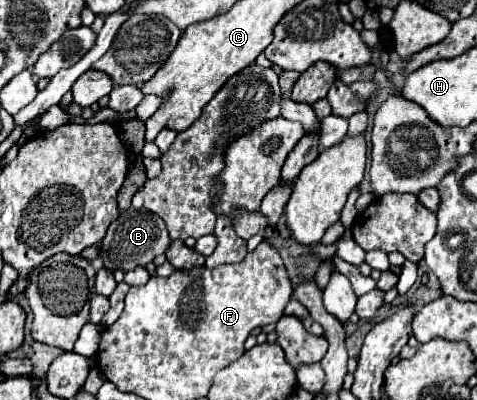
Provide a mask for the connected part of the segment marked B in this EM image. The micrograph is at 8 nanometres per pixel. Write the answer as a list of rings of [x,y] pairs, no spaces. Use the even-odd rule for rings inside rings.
[[[127,209],[127,211],[119,213],[119,217],[107,227],[107,233],[99,247],[99,257],[103,261],[103,267],[109,269],[111,273],[115,273],[115,271],[127,273],[139,265],[145,267],[157,255],[163,255],[167,251],[169,243],[171,243],[171,239],[167,235],[167,227],[165,227],[163,219],[153,215],[151,211]]]

